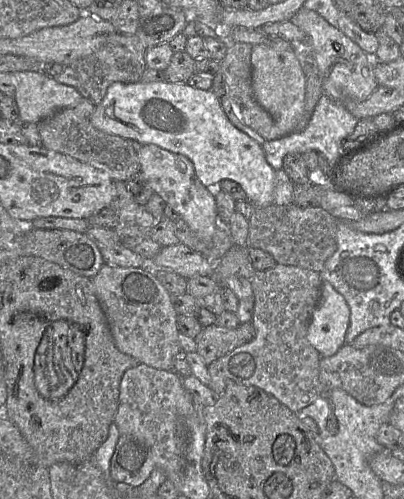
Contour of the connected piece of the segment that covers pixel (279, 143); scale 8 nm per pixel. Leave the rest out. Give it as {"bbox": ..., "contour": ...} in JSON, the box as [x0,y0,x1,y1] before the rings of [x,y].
{"bbox":[262,94,359,171],"contour":[[[323,94],[311,116],[306,128],[301,132],[290,133],[279,139],[266,141],[262,144],[266,161],[276,171],[282,169],[283,159],[288,154],[303,154],[308,151],[322,153],[329,168],[342,151],[342,144],[346,137],[354,131],[359,119],[354,117],[344,105],[332,101],[328,96]]]}

